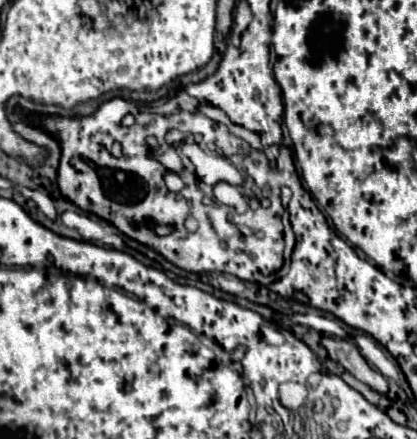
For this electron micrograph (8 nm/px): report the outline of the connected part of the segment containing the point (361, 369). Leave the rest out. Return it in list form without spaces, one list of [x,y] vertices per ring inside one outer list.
[[[322,337],[320,343],[327,349],[327,353],[329,353],[329,357],[333,361],[337,361],[339,365],[343,365],[361,383],[369,385],[371,389],[375,389],[381,395],[389,391],[387,379],[379,371],[375,371],[373,367],[369,367],[369,363],[363,359],[363,355],[359,353],[357,345],[353,345],[351,340]]]

